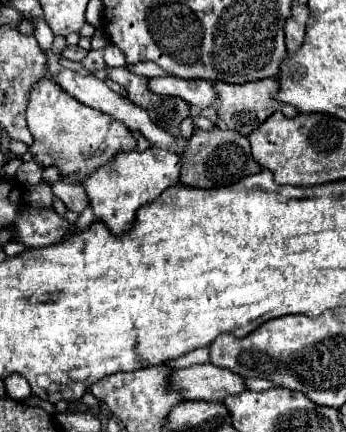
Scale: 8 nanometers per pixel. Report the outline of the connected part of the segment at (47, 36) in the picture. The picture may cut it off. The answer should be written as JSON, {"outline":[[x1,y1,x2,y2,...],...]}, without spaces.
{"outline":[[29,18,29,20,33,22,33,28,35,28,33,36,37,38,39,46,41,46,43,50,49,50,51,44,53,44,53,30,47,26,45,18]]}

